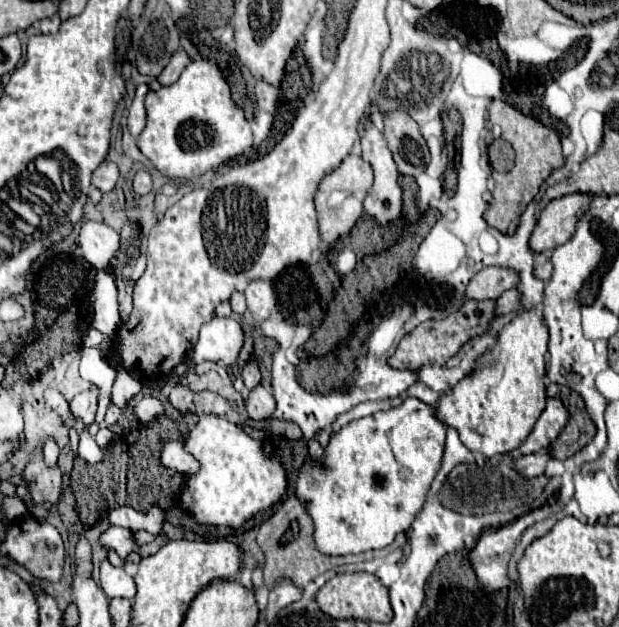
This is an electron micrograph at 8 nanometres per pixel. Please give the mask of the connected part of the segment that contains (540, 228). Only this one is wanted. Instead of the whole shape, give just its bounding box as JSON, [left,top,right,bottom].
[529,193,591,253]

